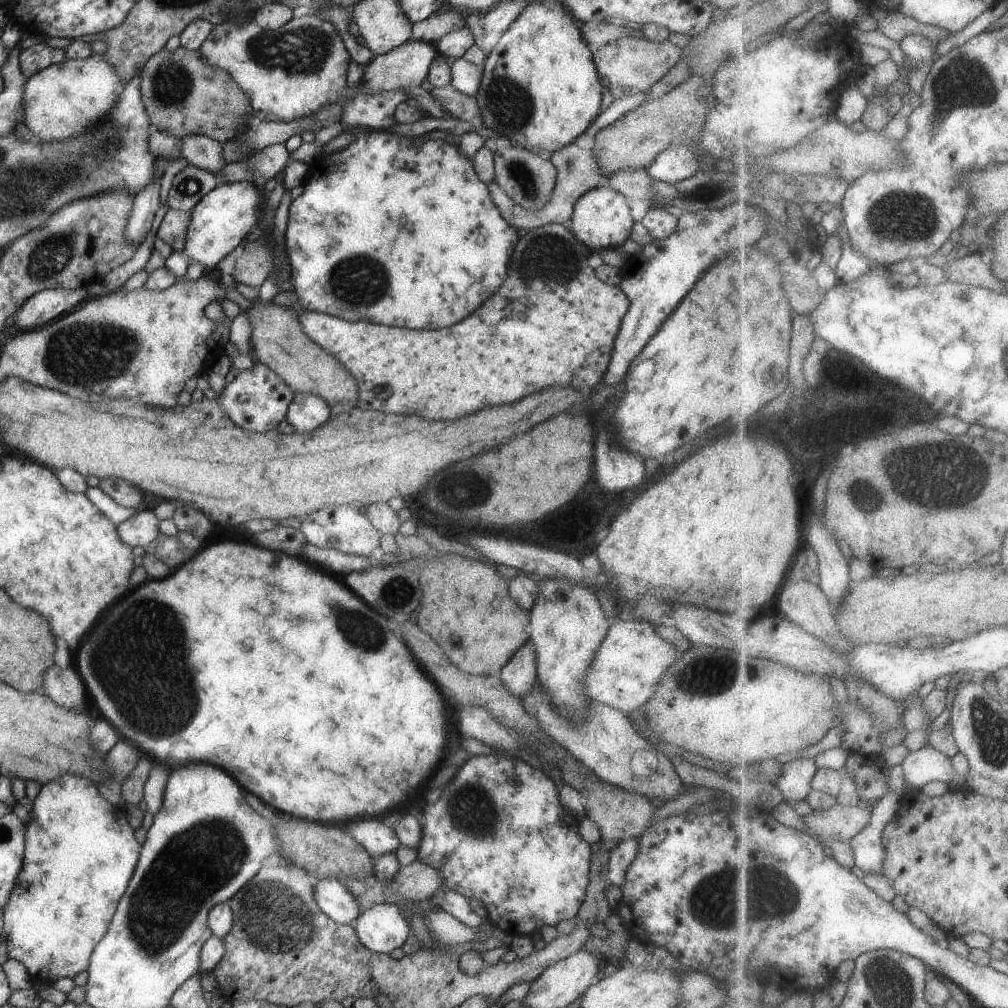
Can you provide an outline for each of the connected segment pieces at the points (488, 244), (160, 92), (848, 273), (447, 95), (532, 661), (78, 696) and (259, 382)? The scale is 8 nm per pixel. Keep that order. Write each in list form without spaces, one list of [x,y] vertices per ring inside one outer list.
[[[344,125],[343,131],[355,135],[354,141],[346,148],[333,154],[322,154],[309,164],[308,178],[303,194],[290,203],[287,229],[285,230],[285,252],[291,268],[291,286],[297,296],[298,307],[316,311],[344,320],[368,320],[376,324],[414,328],[414,330],[436,330],[458,324],[470,316],[482,302],[486,302],[506,280],[510,256],[520,238],[518,229],[501,215],[491,199],[489,188],[480,180],[472,159],[459,146],[442,139],[424,140],[419,137],[404,137],[390,131],[367,129],[366,127]]]
[[[180,46],[174,52],[168,51],[168,49],[164,48],[159,50],[156,54],[153,54],[141,68],[141,95],[143,98],[143,103],[147,113],[150,117],[150,122],[153,127],[156,127],[160,132],[168,133],[177,139],[184,138],[188,135],[206,135],[210,137],[212,140],[225,143],[228,141],[232,141],[236,137],[239,136],[241,129],[247,124],[250,123],[251,125],[254,124],[255,119],[253,116],[253,108],[251,105],[251,98],[244,92],[242,92],[241,88],[236,84],[236,81],[225,71],[219,68],[211,67],[207,65],[202,59],[200,51],[191,51],[185,49],[184,47]]]
[[[840,220],[840,228],[838,228],[837,235],[842,238],[842,260],[840,261],[839,269],[836,271],[839,282],[850,282],[856,280],[862,275],[870,272],[870,259],[866,258],[862,253],[859,253],[851,241],[851,234],[847,224]]]
[[[450,83],[443,87],[434,87],[431,93],[443,104],[451,118],[468,122],[474,118],[482,118],[477,100],[456,90]]]
[[[526,641],[498,673],[504,684],[521,700],[532,687],[536,687],[537,658],[533,643]]]
[[[52,666],[46,672],[46,686],[42,686],[42,694],[50,696],[58,706],[84,712],[86,706],[86,686],[82,688],[82,678],[76,668]]]
[[[258,360],[252,368],[241,371],[233,380],[223,383],[224,388],[218,393],[218,400],[226,416],[242,430],[251,433],[265,433],[278,428],[285,419],[294,392],[277,372]]]

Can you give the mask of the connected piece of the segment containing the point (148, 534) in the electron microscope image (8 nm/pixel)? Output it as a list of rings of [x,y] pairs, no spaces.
[[[141,510],[116,525],[118,536],[132,548],[146,548],[159,534],[159,518],[150,510]]]

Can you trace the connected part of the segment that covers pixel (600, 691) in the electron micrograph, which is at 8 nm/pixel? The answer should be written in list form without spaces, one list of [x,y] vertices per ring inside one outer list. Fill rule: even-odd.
[[[628,618],[613,621],[583,676],[583,689],[590,699],[629,714],[639,710],[654,694],[661,674],[682,654],[654,629],[648,623]]]

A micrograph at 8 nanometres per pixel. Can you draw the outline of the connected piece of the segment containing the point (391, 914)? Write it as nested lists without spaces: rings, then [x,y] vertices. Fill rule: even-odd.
[[[386,903],[366,909],[351,925],[369,951],[387,955],[402,947],[411,930],[400,906]]]

